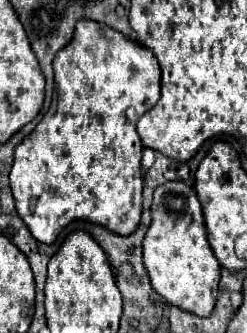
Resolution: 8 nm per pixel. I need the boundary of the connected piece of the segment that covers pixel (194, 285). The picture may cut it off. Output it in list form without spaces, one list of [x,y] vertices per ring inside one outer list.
[[[168,181],[154,191],[152,225],[144,237],[144,267],[154,291],[170,305],[198,317],[210,317],[218,295],[220,263],[206,239],[200,201],[194,189],[182,181]]]

